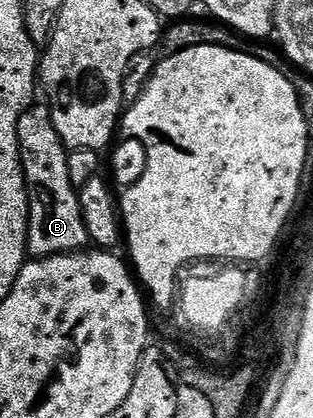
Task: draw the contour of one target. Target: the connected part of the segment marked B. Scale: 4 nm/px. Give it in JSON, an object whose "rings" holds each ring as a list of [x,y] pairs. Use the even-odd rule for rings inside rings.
{"rings":[[[33,104],[18,119],[16,134],[28,192],[27,256],[35,259],[83,250],[89,244],[89,239],[80,206],[80,194],[77,186],[70,183],[68,174],[70,150],[62,143],[54,127],[52,114],[43,104]]]}

